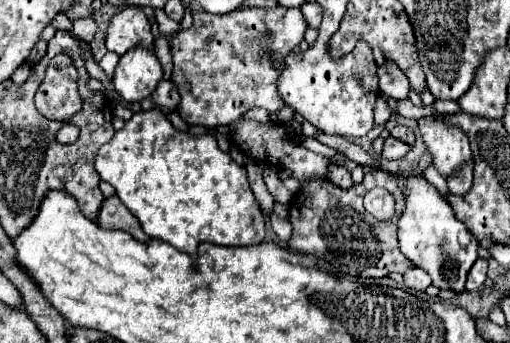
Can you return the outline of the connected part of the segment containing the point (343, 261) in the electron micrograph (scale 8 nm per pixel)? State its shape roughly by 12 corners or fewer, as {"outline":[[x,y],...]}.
{"outline":[[387,171],[341,189],[311,181],[289,203],[289,247],[359,279],[407,273],[397,225],[363,207]]}

